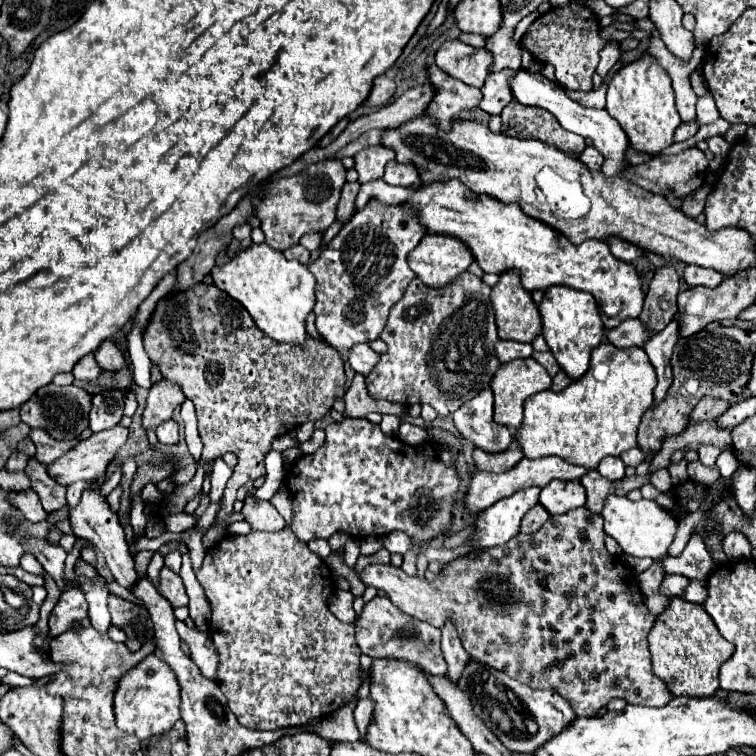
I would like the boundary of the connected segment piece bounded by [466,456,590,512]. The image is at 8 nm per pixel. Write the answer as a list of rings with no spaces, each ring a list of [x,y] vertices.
[[[546,456],[546,458],[536,458],[536,460],[528,460],[528,458],[522,458],[514,468],[502,472],[502,474],[492,474],[492,472],[476,472],[474,478],[472,478],[472,484],[470,484],[470,490],[466,494],[466,508],[470,512],[482,512],[486,510],[488,506],[492,506],[494,502],[518,492],[518,490],[524,490],[528,486],[540,486],[544,488],[550,480],[580,480],[586,472],[590,472],[588,468],[584,466],[574,466],[574,464],[568,464],[566,460],[558,458],[558,456]]]

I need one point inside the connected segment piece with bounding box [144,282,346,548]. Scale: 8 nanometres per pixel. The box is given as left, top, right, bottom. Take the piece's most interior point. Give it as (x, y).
(247, 389)

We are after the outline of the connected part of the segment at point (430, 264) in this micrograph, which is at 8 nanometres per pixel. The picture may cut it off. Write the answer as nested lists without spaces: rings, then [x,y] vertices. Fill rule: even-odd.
[[[424,236],[420,244],[408,254],[408,264],[426,286],[442,288],[472,264],[472,254],[468,248],[464,248],[464,244],[460,244],[460,240],[448,240],[448,236]]]

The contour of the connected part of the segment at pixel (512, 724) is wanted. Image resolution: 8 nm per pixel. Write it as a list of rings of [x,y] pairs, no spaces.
[[[470,660],[458,680],[458,688],[472,700],[474,714],[498,736],[498,740],[514,752],[532,754],[544,740],[560,732],[564,724],[570,724],[576,716],[566,700],[552,690],[534,690],[504,672]]]

